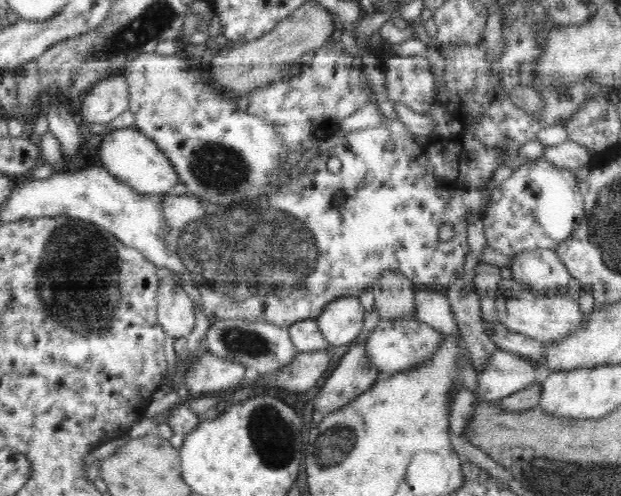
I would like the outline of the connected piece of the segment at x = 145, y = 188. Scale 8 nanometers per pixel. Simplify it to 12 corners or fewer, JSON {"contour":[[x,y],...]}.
{"contour":[[136,127],[101,139],[99,165],[140,194],[168,194],[178,172]]}

